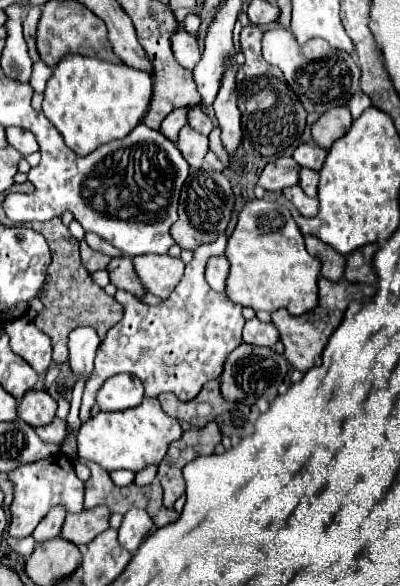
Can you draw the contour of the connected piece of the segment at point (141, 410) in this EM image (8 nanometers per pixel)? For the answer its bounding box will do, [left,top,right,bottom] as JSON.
[77,399,181,473]

